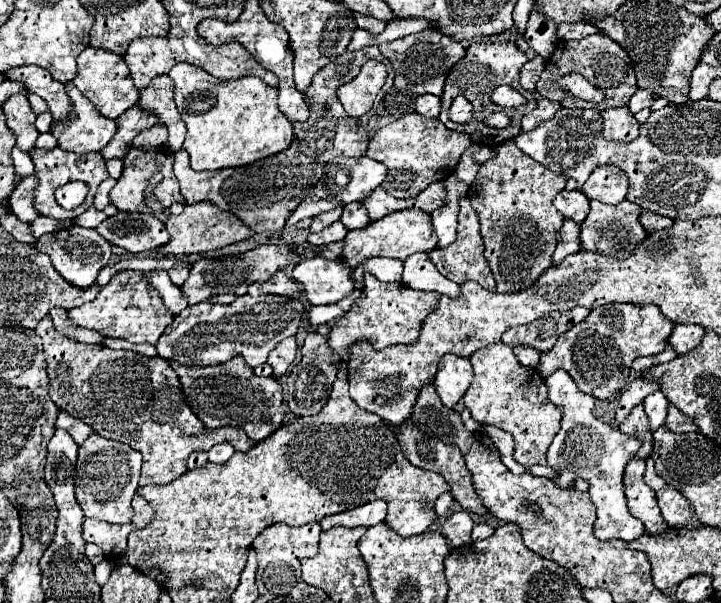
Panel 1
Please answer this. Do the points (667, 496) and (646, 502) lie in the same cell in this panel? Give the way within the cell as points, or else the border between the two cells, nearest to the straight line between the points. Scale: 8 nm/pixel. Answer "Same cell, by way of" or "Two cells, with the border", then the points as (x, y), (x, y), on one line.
Two cells, with the border (656, 492), (658, 507), (660, 507), (660, 511), (662, 517), (664, 518), (664, 521), (669, 526)

